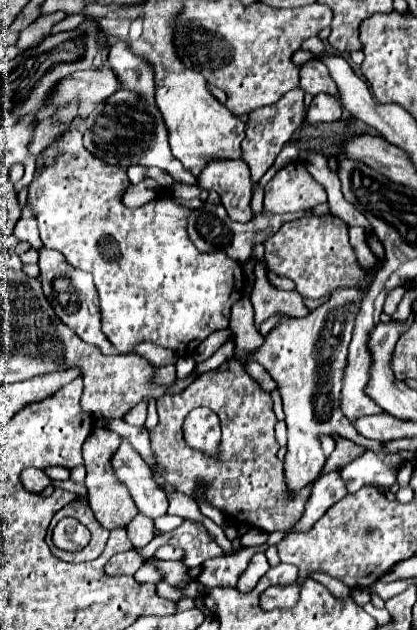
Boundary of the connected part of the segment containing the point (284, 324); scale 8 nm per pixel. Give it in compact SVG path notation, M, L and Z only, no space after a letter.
M337 287L331 291L329 299L323 305L309 309L305 317L281 317L277 327L265 335L265 343L261 347L245 353L243 357L237 357L241 363L261 363L281 387L285 423L289 433L285 481L289 483L291 491L297 491L297 487L305 487L319 477L319 471L325 463L319 435L339 435L361 445L365 441L365 437L353 429L349 419L341 415L339 409L343 369L347 365L347 347L365 293L367 291L361 287Z

